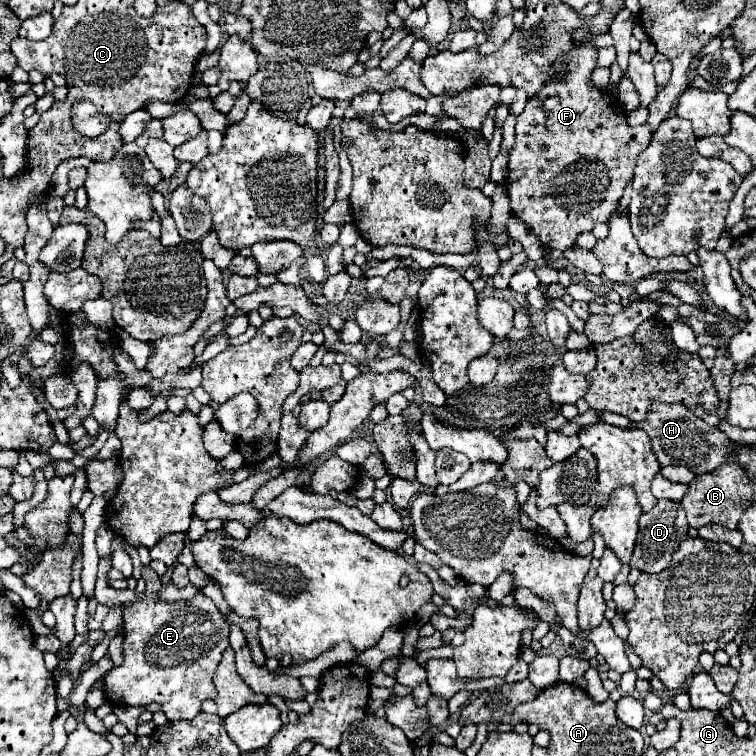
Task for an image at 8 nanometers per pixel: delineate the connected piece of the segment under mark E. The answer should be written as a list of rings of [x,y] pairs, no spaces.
[[[143,567],[142,578],[146,583],[145,597],[131,603],[123,613],[123,665],[111,669],[105,683],[105,697],[111,705],[149,705],[159,703],[161,711],[169,721],[191,721],[197,713],[201,713],[203,701],[213,701],[217,691],[213,685],[213,673],[219,665],[223,651],[229,647],[229,623],[223,619],[217,605],[203,593],[195,595],[195,599],[183,603],[162,601],[159,593],[163,587],[160,576],[151,568]]]

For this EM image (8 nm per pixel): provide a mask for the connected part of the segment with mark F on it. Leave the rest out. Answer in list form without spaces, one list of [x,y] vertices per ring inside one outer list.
[[[577,43],[575,49],[557,59],[559,73],[543,85],[543,89],[527,101],[525,111],[515,123],[515,147],[509,155],[507,191],[511,199],[511,211],[517,219],[537,235],[537,239],[549,249],[569,249],[577,237],[585,231],[593,231],[597,223],[607,223],[617,211],[619,199],[625,187],[633,179],[637,155],[649,145],[653,133],[649,125],[629,127],[625,111],[617,99],[607,91],[593,87],[591,71],[597,65],[597,49],[593,45]]]

